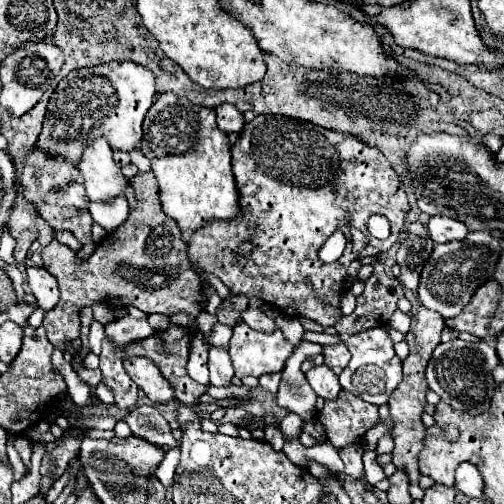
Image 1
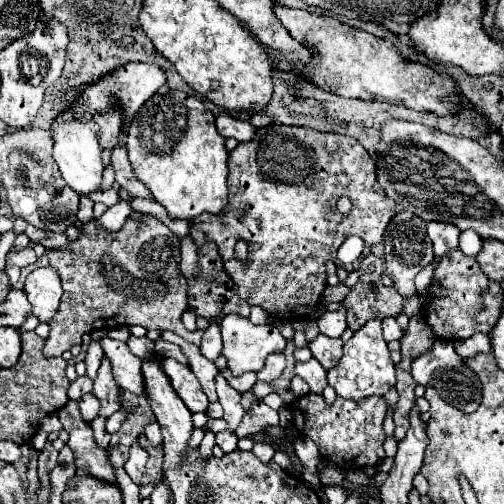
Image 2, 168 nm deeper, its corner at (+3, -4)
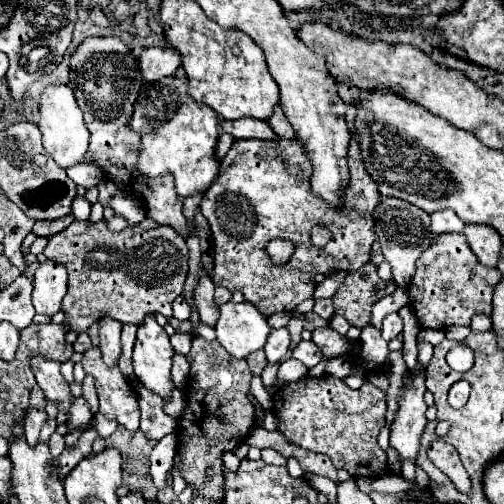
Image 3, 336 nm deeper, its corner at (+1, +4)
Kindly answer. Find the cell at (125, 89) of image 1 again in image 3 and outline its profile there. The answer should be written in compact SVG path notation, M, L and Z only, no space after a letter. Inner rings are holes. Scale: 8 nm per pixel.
M146 48L138 56L138 68L146 82L156 82L166 76L174 76L180 66L180 56L174 48Z

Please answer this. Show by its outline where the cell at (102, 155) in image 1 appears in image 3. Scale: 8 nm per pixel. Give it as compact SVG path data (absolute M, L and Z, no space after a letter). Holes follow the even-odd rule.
M52 84L44 90L44 94L40 98L40 122L38 122L38 126L42 130L42 144L44 144L46 152L54 158L54 162L60 168L68 170L68 168L84 162L84 156L88 152L90 132L86 130L86 122L84 122L80 106L76 104L74 92L68 86Z

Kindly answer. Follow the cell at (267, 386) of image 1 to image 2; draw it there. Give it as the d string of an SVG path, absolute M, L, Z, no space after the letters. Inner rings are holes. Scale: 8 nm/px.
M274 352L272 356L268 356L264 368L258 372L258 380L274 382L276 378L280 378L282 370L284 370L284 352Z

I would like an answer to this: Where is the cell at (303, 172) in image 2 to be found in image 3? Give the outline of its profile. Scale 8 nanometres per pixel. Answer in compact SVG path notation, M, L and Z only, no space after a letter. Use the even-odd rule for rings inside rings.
M352 134L352 138L350 138L348 166L350 166L350 186L342 192L342 206L330 206L328 202L324 202L324 200L320 200L318 196L314 196L314 192L312 192L312 188L310 188L312 164L310 164L310 158L308 158L306 148L302 146L302 140L298 140L298 138L290 138L290 140L286 140L286 138L276 138L276 140L234 140L232 148L228 150L228 154L226 154L226 156L222 158L222 162L220 162L222 174L218 176L218 180L214 180L214 184L210 186L210 192L206 192L206 196L202 196L202 204L200 204L200 212L208 218L210 230L212 230L212 238L214 238L214 274L212 274L212 282L214 282L216 286L224 286L224 288L228 288L228 290L240 290L240 292L246 296L248 302L252 302L264 316L268 316L268 314L274 314L274 312L292 312L302 300L312 298L314 288L316 288L316 282L314 282L316 274L330 272L330 270L348 272L359 270L362 264L366 264L366 262L370 260L370 246L372 246L372 242L376 240L372 212L374 212L374 208L382 202L382 196L380 196L380 192L378 192L378 184L374 184L372 176L370 176L370 174L366 172L366 168L364 168L364 162L362 162L362 156L360 156L360 140L358 140L356 134ZM316 224L322 224L322 226L326 226L326 228L332 232L332 240L330 240L324 248L318 248L318 246L314 246L314 244L310 242L310 232L312 232L312 228L314 228ZM276 238L290 240L290 242L294 244L294 254L292 254L292 258L290 258L286 264L282 264L282 266L272 264L272 260L270 260L270 256L268 256L268 252L266 252L268 242L270 242L270 240L276 240Z

